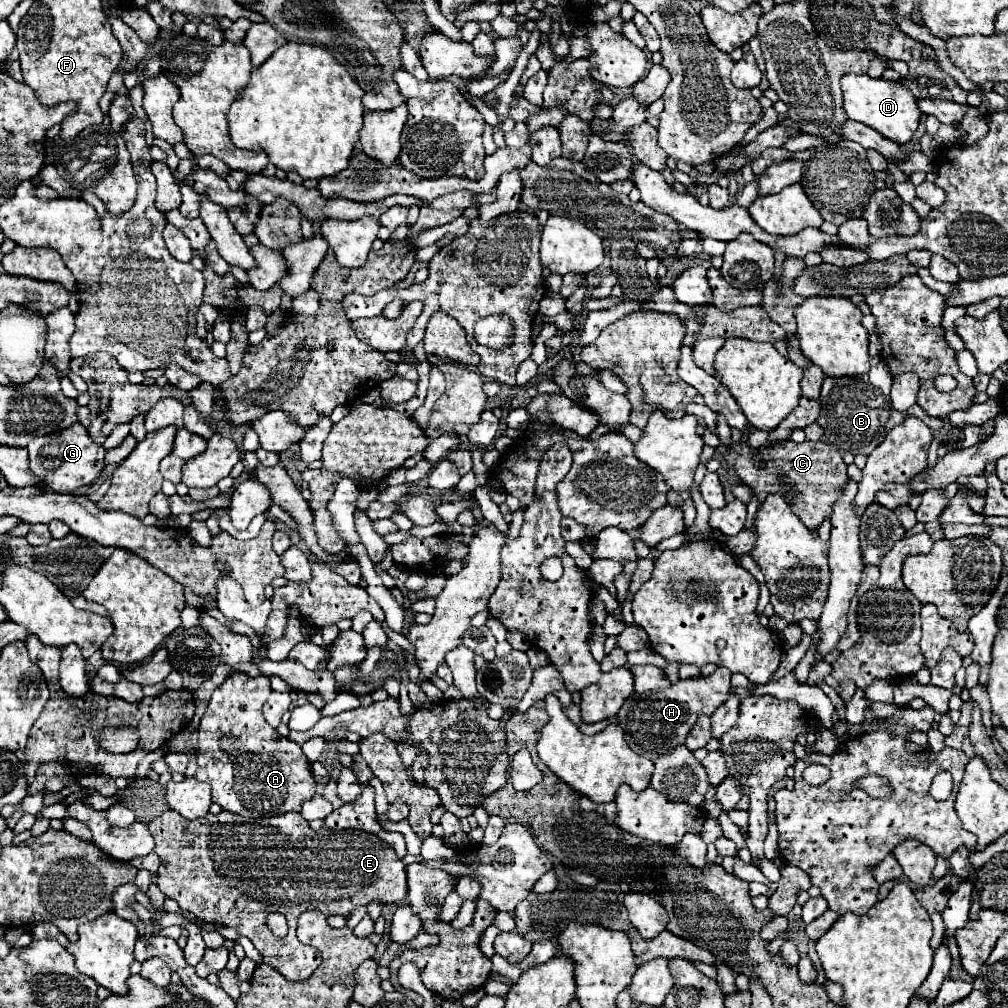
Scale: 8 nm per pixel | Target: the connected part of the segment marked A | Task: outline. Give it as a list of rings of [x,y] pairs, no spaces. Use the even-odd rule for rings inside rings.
[[[231,675],[209,699],[207,711],[199,725],[199,751],[197,751],[197,781],[205,781],[213,789],[213,801],[225,811],[245,817],[273,817],[287,811],[301,811],[301,803],[311,799],[317,789],[317,781],[311,771],[311,763],[301,751],[301,745],[289,737],[279,735],[263,717],[263,705],[271,695],[269,679],[265,675]]]

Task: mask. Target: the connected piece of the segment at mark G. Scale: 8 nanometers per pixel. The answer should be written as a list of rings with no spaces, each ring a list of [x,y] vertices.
[[[77,423],[69,429],[63,431],[55,431],[49,435],[41,435],[35,437],[29,445],[29,461],[31,461],[31,471],[53,491],[61,491],[61,493],[73,493],[79,487],[91,485],[99,473],[103,471],[103,457],[105,457],[105,449],[99,443],[93,443],[93,439],[89,439],[89,433]]]

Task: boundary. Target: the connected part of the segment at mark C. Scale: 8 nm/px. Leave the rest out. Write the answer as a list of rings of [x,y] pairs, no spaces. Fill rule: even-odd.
[[[787,439],[785,443],[759,449],[749,447],[749,443],[735,443],[725,451],[725,459],[737,469],[741,481],[753,489],[759,503],[763,503],[767,495],[783,495],[793,513],[809,529],[819,529],[821,523],[831,517],[833,503],[841,497],[843,483],[847,483],[847,465],[839,449],[823,441],[793,443]]]

